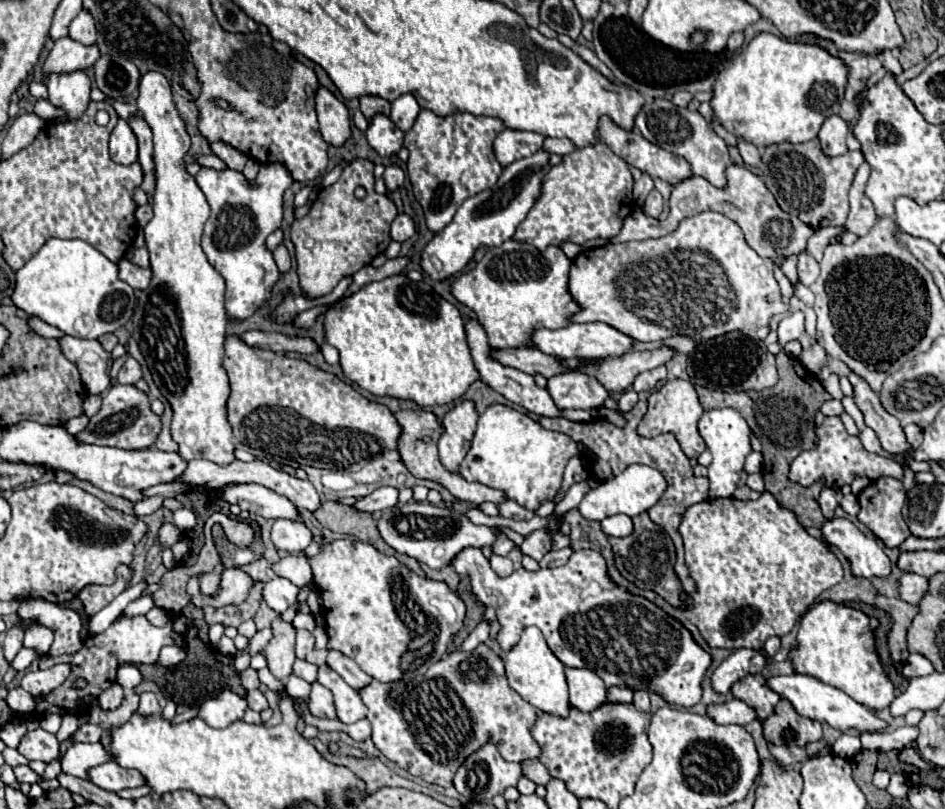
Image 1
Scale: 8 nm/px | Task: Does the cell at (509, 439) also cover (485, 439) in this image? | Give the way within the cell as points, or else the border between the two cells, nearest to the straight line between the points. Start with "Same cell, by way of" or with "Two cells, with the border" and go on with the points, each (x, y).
Same cell, by way of (497, 439)

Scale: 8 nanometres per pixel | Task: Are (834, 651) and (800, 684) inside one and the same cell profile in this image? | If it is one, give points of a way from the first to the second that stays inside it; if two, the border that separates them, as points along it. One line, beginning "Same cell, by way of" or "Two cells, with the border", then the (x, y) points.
Two cells, with the border (796, 673), (816, 677), (816, 679), (832, 685), (832, 687), (836, 687), (840, 691), (844, 691), (854, 701), (861, 703), (864, 707), (874, 712)

